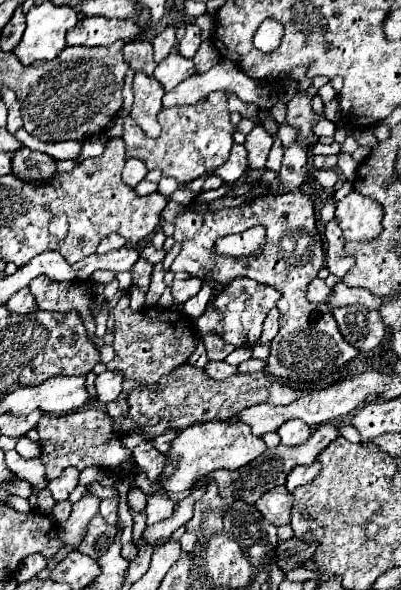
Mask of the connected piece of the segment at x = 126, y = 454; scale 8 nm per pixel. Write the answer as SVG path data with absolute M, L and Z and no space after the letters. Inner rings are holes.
M85 408L79 412L71 412L65 416L43 416L37 424L39 432L39 460L45 466L47 480L57 478L67 466L75 466L77 470L85 470L87 466L99 466L105 472L115 472L119 476L127 476L135 462L131 458L131 450L121 444L121 438L113 430L113 420L109 414L97 408Z

